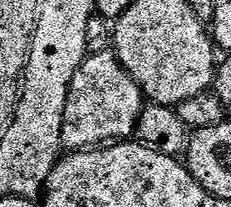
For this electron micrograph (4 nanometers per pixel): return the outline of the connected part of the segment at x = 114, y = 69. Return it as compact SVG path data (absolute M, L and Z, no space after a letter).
M113 49L87 53L72 80L70 91L73 97L68 103L63 133L71 151L85 152L135 137L143 118L144 93L137 80L122 67Z

